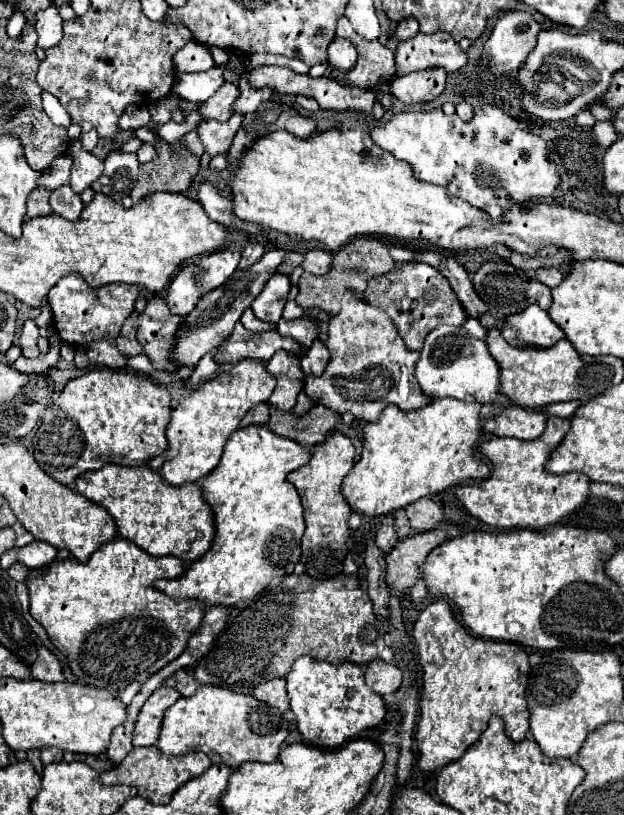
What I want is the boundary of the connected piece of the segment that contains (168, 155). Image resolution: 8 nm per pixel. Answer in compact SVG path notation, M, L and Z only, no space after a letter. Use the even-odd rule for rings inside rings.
M159 141L155 149L159 153L157 159L139 167L143 177L139 177L135 191L131 193L133 205L137 205L143 197L157 191L185 193L191 185L191 179L199 171L199 159L191 155L187 149L183 149L179 143L171 147L169 143ZM173 149L175 153L171 153Z

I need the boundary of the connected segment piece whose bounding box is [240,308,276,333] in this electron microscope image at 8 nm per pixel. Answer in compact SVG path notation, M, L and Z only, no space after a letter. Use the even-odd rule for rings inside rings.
M247 308L243 315L240 318L241 323L243 323L244 327L253 332L253 333L261 333L276 328L276 325L264 322L256 318L251 308Z

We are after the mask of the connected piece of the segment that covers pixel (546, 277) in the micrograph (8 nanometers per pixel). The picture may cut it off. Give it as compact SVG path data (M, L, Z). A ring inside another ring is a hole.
M543 268L539 272L538 270L530 273L532 277L541 281L541 283L547 285L550 288L557 287L557 283L561 283L561 279L565 279L565 273L559 268Z

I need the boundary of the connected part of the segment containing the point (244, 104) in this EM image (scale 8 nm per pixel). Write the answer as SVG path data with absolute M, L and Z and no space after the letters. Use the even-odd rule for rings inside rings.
M241 77L241 81L239 81L239 91L241 93L233 103L233 113L239 113L239 115L257 111L257 107L271 97L269 87L267 89L253 89L245 77Z

